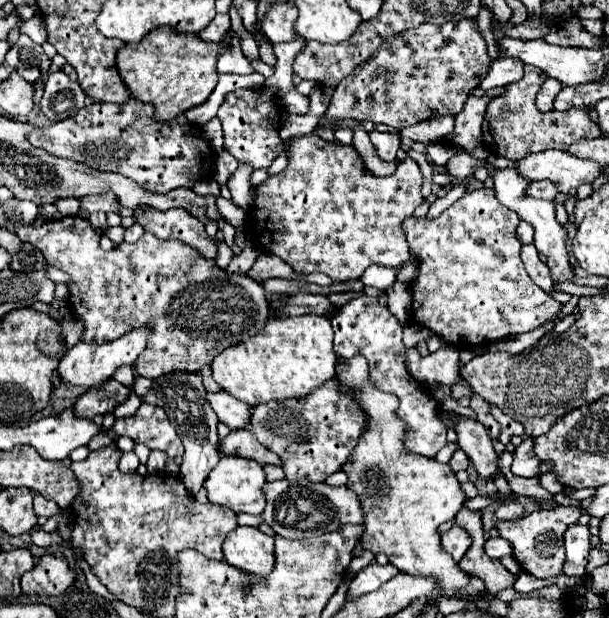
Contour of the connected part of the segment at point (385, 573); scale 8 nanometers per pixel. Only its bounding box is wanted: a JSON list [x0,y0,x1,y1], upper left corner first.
[348,563,398,601]

